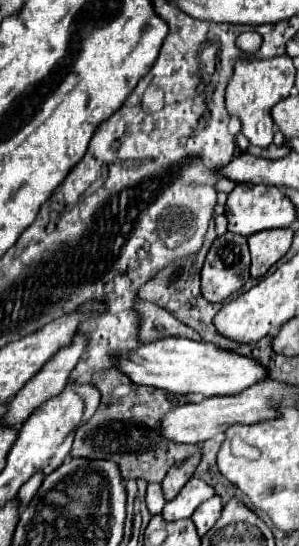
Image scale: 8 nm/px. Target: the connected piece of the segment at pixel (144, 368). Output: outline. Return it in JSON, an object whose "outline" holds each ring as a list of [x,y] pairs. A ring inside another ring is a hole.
{"outline":[[[163,338],[153,344],[145,344],[133,354],[121,354],[117,366],[135,384],[161,388],[173,394],[237,394],[247,386],[269,378],[269,370],[265,370],[265,366],[261,366],[261,362],[255,358],[245,358],[241,354],[233,354],[233,350],[225,350],[209,342],[195,342],[189,338]]]}

